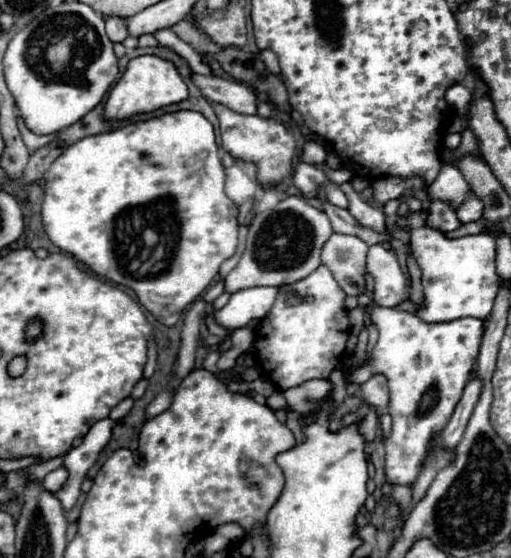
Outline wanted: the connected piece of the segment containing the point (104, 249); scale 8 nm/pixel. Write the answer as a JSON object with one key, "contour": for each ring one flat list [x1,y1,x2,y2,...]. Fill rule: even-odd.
{"contour":[[192,110,168,112,148,120,130,122,108,132,86,136,68,146,46,172,42,224,46,236,54,246,72,254,78,262,86,264,98,276,132,288,148,312,152,312,162,324,174,326,182,310,210,286,220,270,220,264,236,252,238,206,226,196,224,182,226,170,220,160,220,148,216,144,212,122,204,114],[154,200,166,200,172,204,174,214,180,220,180,240,168,268,154,276,136,280,134,272,128,270,132,260,136,260,138,256,138,242,132,234,132,210,134,206,146,206]]}

